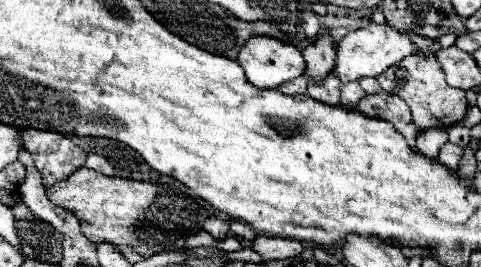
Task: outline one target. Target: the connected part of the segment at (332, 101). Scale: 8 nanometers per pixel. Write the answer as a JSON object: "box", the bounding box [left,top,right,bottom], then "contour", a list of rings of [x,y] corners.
{"box":[308,74,342,106],"contour":[[[328,74],[328,78],[322,84],[308,84],[308,94],[322,104],[340,106],[340,88],[342,82],[334,74]]]}

